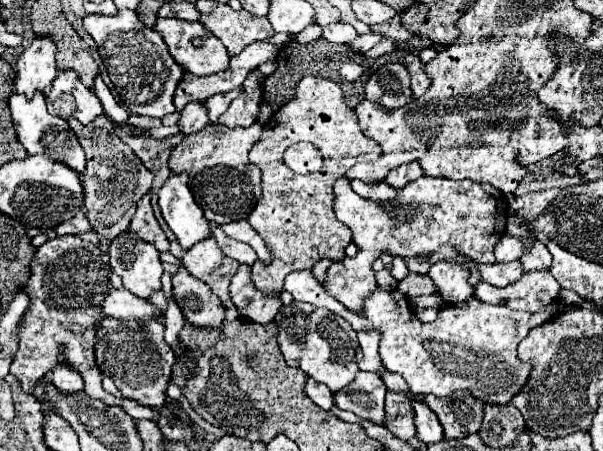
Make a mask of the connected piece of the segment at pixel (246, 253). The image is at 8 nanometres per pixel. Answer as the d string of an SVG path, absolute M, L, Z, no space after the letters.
M216 226L216 228L212 230L212 234L214 234L220 250L222 250L226 256L238 260L240 264L242 264L242 262L246 262L246 264L254 264L254 262L256 262L256 252L254 252L248 244L238 242L238 240L234 240L234 238L228 238L220 226Z

